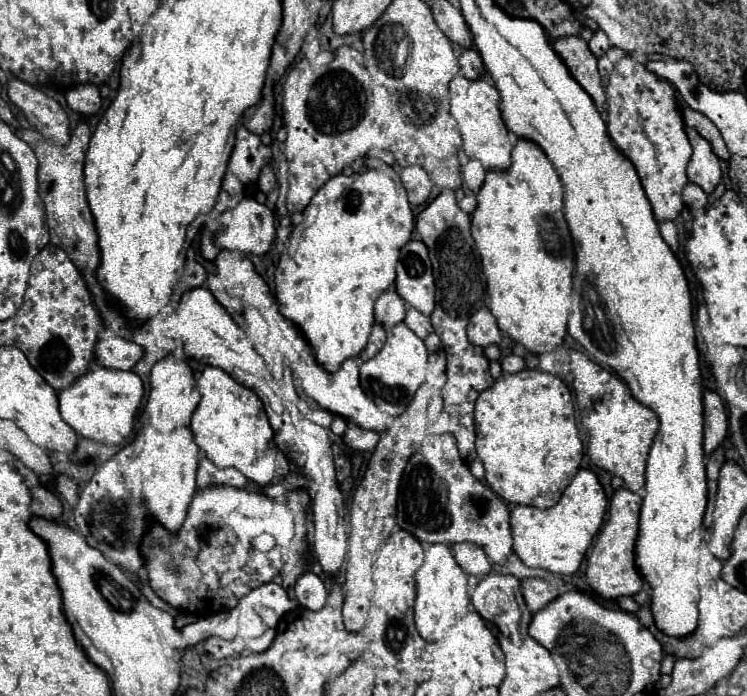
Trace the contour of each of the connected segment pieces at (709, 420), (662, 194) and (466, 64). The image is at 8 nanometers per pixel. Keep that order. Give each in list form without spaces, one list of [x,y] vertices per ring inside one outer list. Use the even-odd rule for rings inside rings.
[[[705,392],[705,452],[711,454],[727,436],[727,412],[717,392]]]
[[[623,58],[607,84],[607,130],[613,144],[633,162],[641,176],[641,186],[653,206],[657,222],[675,220],[685,208],[681,192],[689,182],[685,168],[693,154],[689,138],[683,130],[683,118],[675,90],[669,82],[659,80],[653,72],[637,72],[639,64],[633,58]]]
[[[455,46],[459,54],[459,64],[461,64],[461,72],[465,78],[469,80],[477,80],[485,74],[485,66],[481,62],[481,54],[477,52],[477,48],[465,48],[465,50],[459,50],[459,46]]]

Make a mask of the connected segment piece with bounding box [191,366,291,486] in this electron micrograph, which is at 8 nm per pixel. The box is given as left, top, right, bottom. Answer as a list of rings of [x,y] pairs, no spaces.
[[[215,366],[203,370],[197,388],[201,392],[201,402],[191,418],[191,430],[197,446],[213,464],[219,468],[237,468],[259,486],[273,482],[276,466],[288,466],[290,473],[289,461],[273,443],[274,433],[263,410],[263,402],[253,390],[235,382],[225,370]]]

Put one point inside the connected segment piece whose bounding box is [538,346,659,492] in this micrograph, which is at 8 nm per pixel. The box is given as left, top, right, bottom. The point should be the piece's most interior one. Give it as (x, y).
(621, 430)

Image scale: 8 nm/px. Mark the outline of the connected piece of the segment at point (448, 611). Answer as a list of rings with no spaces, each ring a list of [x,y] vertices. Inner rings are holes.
[[[431,544],[425,550],[425,562],[417,570],[415,582],[417,582],[417,600],[415,600],[417,632],[425,640],[441,640],[443,630],[449,630],[461,616],[465,616],[465,612],[471,610],[467,574],[455,562],[451,546]]]

